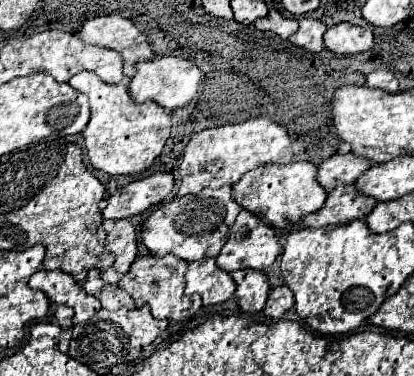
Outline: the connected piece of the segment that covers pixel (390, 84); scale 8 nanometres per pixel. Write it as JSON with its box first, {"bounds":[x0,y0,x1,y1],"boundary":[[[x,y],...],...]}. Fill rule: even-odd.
{"bounds":[366,69,398,93],"boundary":[[[378,69],[372,71],[366,79],[366,85],[372,89],[382,89],[386,93],[398,93],[398,79],[394,77],[392,71],[388,69]]]}

